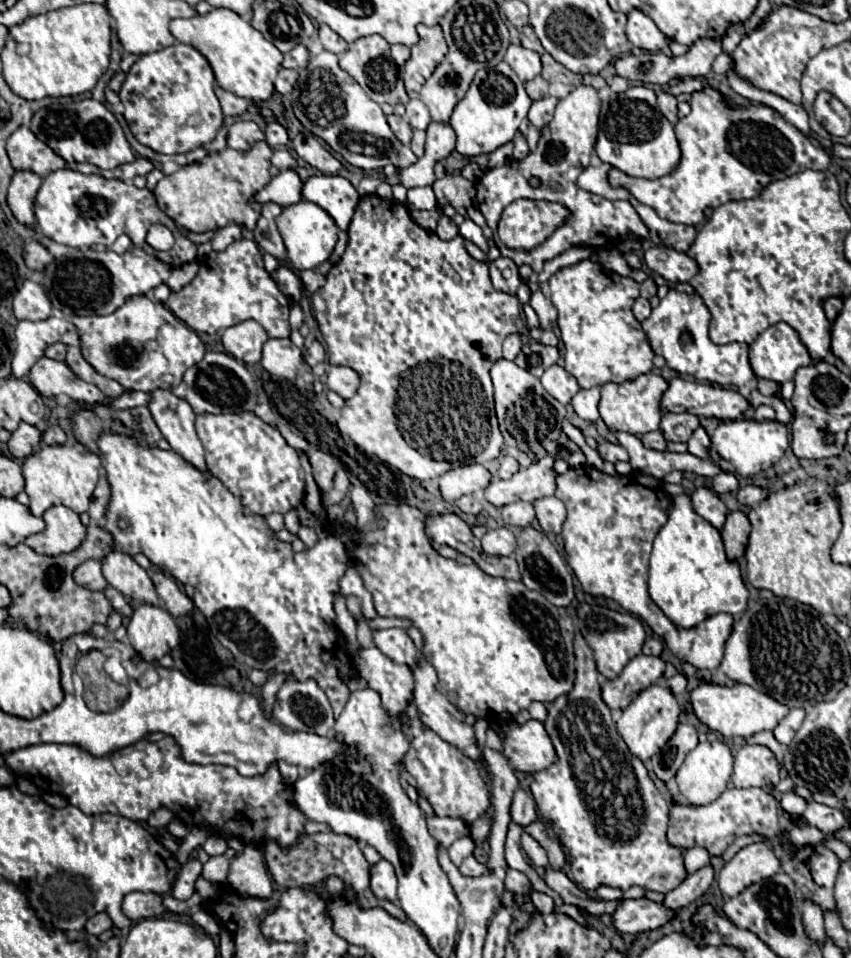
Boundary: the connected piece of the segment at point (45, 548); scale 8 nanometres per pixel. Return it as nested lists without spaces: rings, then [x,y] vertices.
[[[52,506],[42,514],[46,528],[40,534],[30,534],[24,544],[38,554],[58,556],[62,552],[72,552],[84,540],[84,526],[76,512],[66,506]]]

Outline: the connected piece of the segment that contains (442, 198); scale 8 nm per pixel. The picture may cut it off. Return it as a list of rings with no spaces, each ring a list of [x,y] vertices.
[[[446,174],[432,184],[432,190],[440,204],[450,204],[452,208],[468,208],[476,198],[474,184],[460,174]]]

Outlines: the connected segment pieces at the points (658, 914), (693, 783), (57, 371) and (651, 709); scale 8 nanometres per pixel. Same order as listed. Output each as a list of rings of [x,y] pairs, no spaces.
[[[646,898],[622,900],[620,906],[612,912],[612,924],[620,934],[638,934],[664,926],[676,914],[662,904],[656,904]]]
[[[700,742],[682,762],[682,766],[678,768],[674,780],[678,784],[680,794],[694,806],[702,806],[702,804],[710,804],[714,802],[728,786],[730,782],[730,774],[732,774],[732,752],[726,744],[722,742]]]
[[[42,356],[30,370],[30,382],[42,396],[68,394],[72,400],[84,404],[102,404],[104,394],[94,386],[78,378],[68,364]]]
[[[654,684],[646,690],[642,690],[624,710],[622,710],[622,716],[620,720],[616,722],[616,728],[618,728],[618,734],[624,738],[628,750],[640,758],[642,762],[652,758],[666,742],[668,738],[676,732],[676,724],[678,724],[678,716],[680,716],[680,706],[674,698],[674,694],[660,686],[660,684]]]

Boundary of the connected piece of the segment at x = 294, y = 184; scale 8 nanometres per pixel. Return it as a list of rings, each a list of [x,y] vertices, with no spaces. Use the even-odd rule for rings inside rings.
[[[282,170],[256,196],[253,196],[251,201],[256,201],[261,204],[276,202],[280,206],[296,204],[296,202],[302,200],[302,194],[300,194],[302,184],[300,182],[302,180],[298,178],[298,174],[294,170]]]

